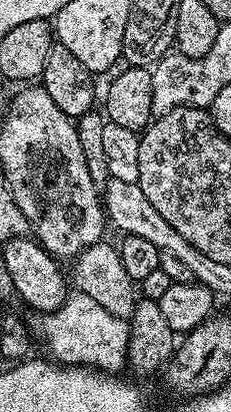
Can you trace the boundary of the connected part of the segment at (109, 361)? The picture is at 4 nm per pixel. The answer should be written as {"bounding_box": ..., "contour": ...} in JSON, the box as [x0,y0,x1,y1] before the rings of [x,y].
{"bounding_box":[40,291,130,374],"contour":[[[73,291],[53,313],[40,314],[41,337],[54,362],[96,369],[98,373],[120,374],[128,362],[130,322],[111,315],[95,299]]]}

